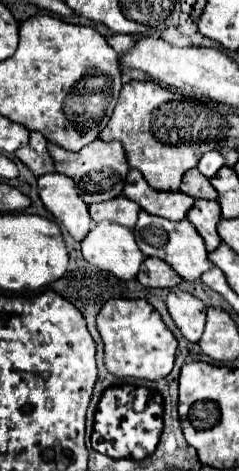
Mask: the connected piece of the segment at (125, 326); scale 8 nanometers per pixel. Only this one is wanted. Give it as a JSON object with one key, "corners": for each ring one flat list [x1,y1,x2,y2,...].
{"corners":[[108,300,96,316,96,326,104,342,104,364,110,374,118,378,132,376,142,380,160,380,170,374,174,366,176,338,146,300]]}

